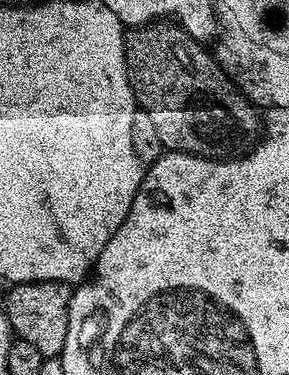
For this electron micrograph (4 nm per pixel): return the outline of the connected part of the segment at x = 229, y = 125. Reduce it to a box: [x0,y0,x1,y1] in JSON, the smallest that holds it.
[126,21,260,159]

